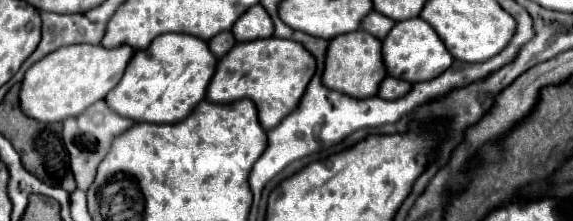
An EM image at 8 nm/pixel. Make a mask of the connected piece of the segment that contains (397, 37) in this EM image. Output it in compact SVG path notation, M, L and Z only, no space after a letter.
M411 18L397 22L391 34L383 40L383 62L389 76L403 78L407 82L423 82L443 74L453 64L453 56L439 34L423 18Z

